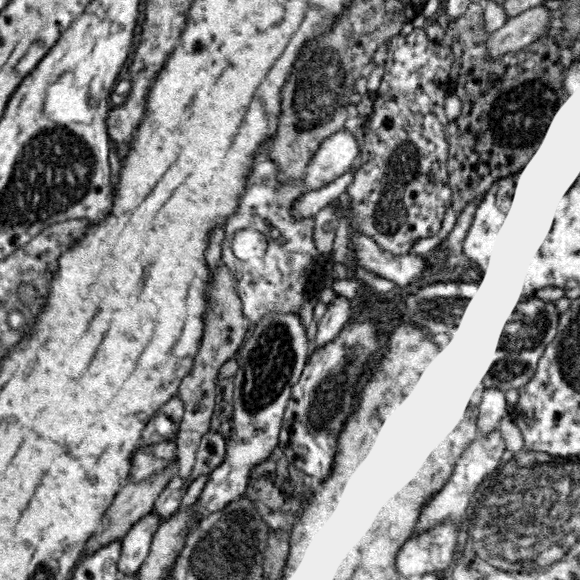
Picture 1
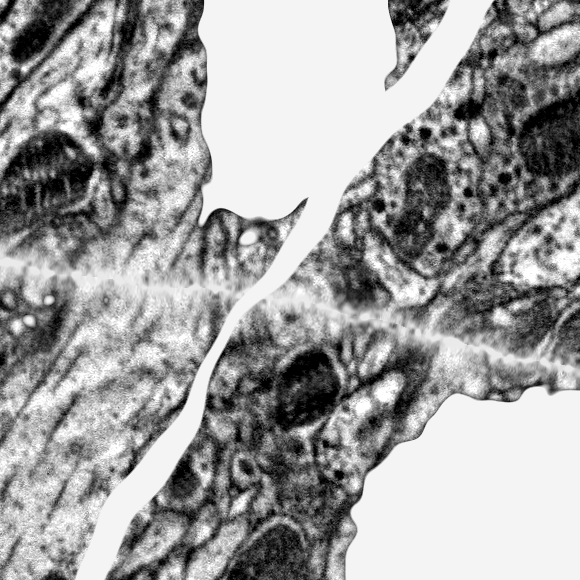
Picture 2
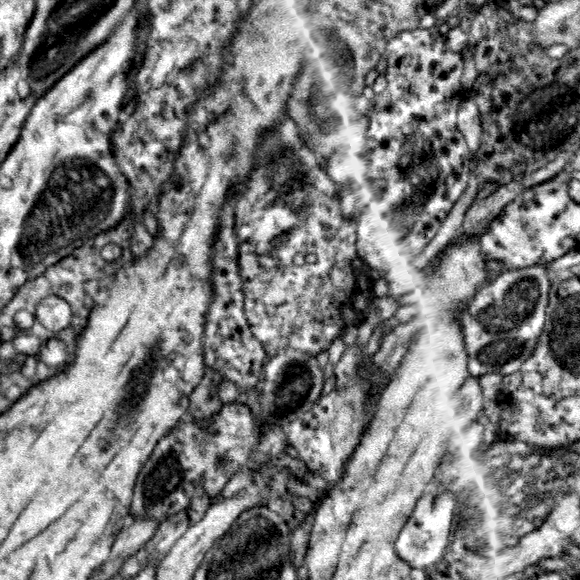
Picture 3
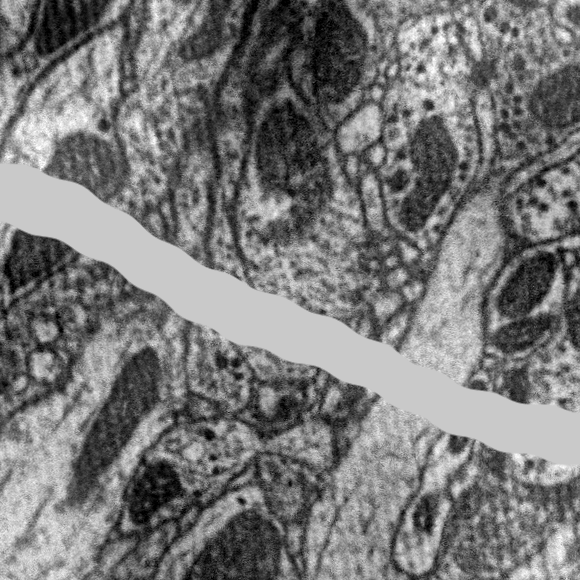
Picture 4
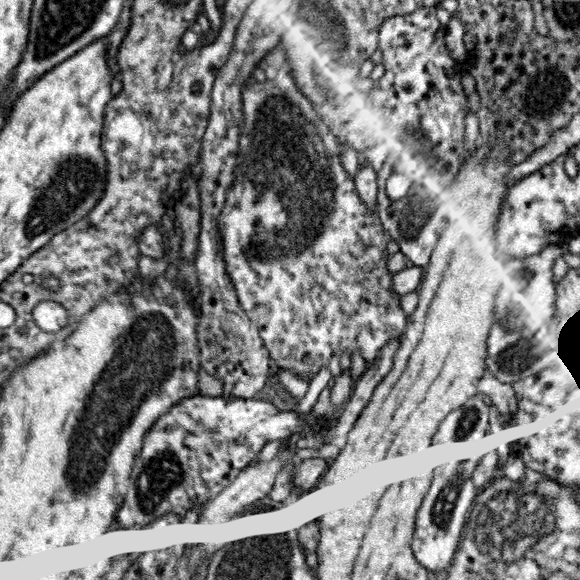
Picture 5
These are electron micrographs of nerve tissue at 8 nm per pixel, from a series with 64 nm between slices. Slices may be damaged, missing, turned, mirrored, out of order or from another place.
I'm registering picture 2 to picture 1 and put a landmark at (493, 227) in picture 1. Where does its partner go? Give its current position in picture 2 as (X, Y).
(525, 253)

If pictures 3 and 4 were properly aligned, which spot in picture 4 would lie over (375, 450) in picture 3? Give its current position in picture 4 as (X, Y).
(366, 461)

